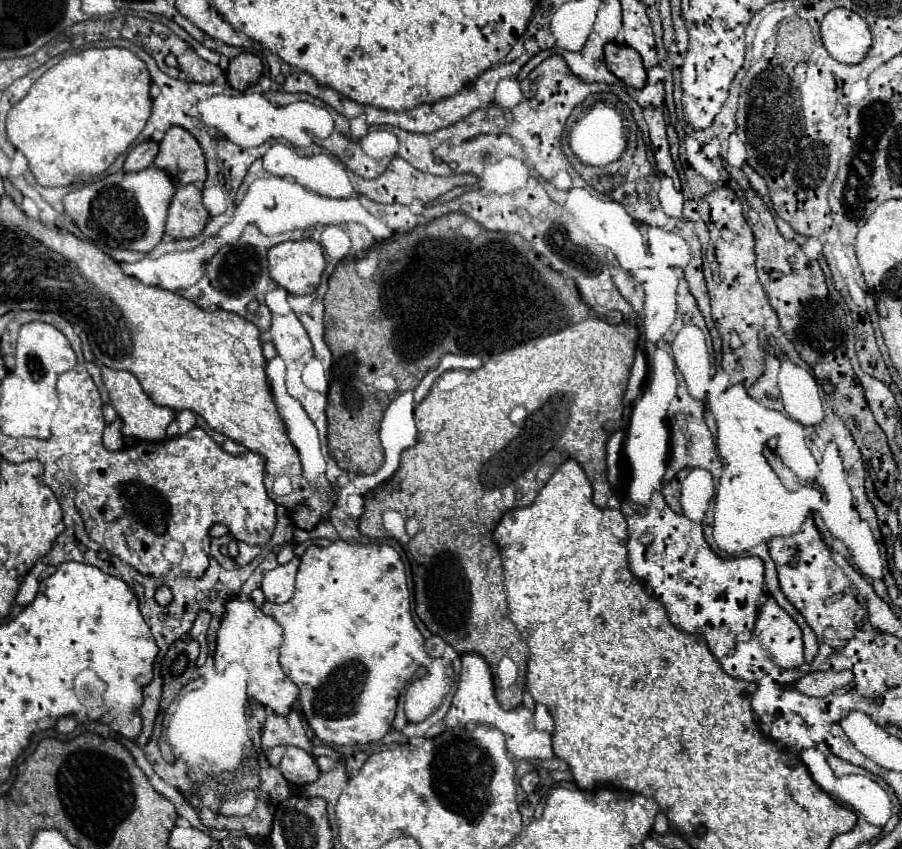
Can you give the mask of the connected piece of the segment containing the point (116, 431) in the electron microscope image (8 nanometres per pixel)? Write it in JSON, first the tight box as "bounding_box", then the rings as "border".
{"bounding_box":[104,420,124,450],"border":[[[116,420],[116,422],[112,422],[110,426],[106,426],[104,428],[104,448],[106,450],[122,450],[124,448],[124,438],[122,438],[122,434],[120,434],[120,426],[122,426],[122,422],[120,420]]]}

